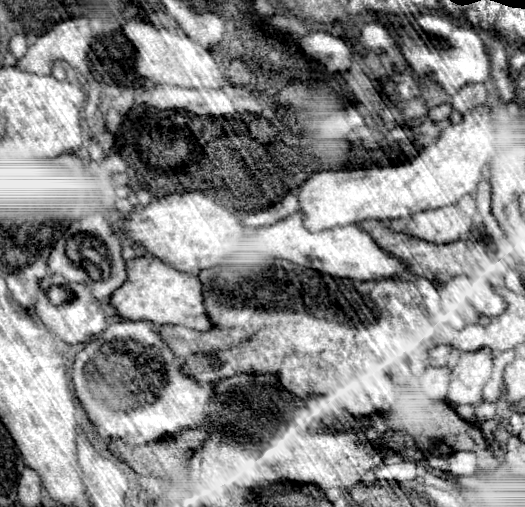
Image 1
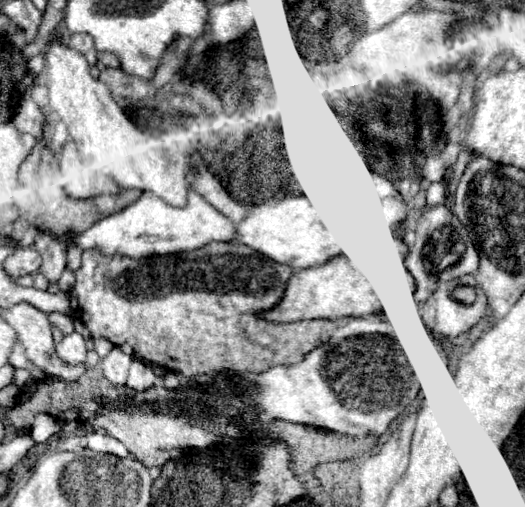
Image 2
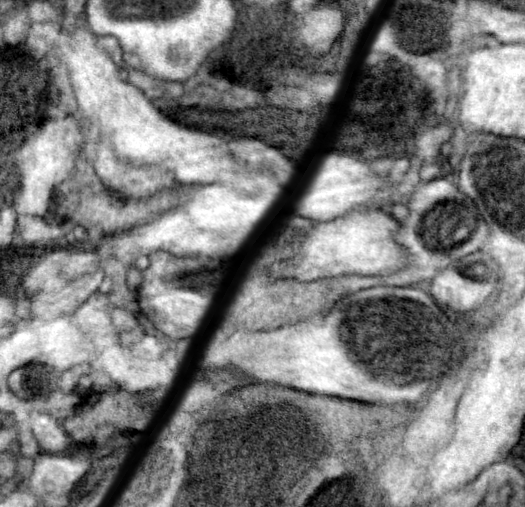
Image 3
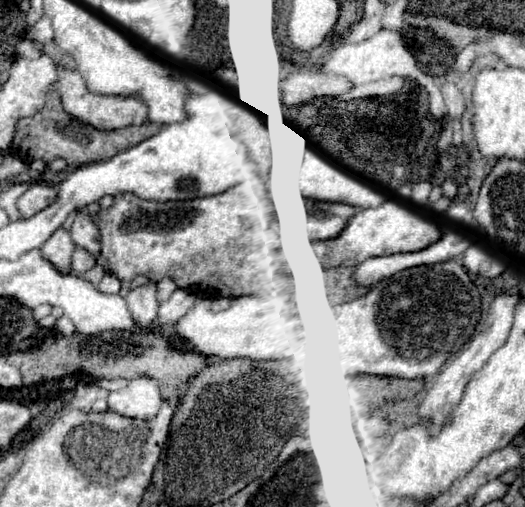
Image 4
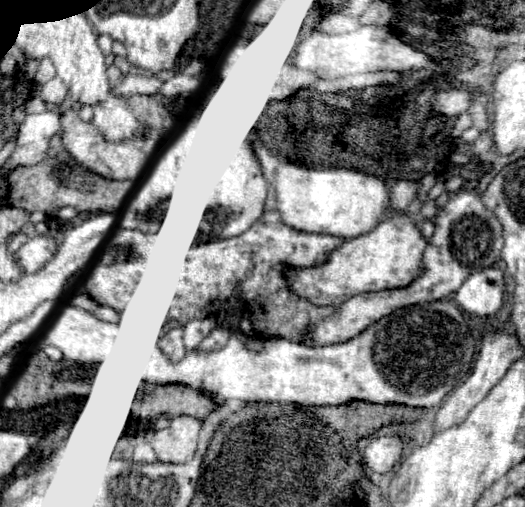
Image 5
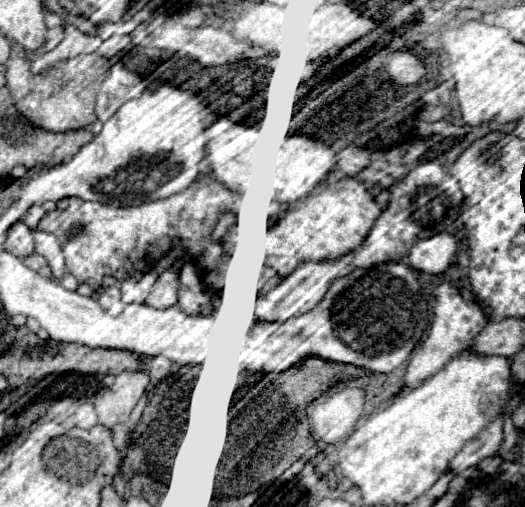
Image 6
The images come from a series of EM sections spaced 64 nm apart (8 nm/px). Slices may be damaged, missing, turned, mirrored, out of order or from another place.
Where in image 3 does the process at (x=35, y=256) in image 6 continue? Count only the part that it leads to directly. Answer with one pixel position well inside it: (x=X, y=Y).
(x=123, y=320)

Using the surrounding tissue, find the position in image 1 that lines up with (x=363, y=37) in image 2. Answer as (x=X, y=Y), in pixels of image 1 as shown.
(x=220, y=63)

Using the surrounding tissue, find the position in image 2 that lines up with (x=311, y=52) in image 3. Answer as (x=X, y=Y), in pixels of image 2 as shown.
(x=302, y=42)

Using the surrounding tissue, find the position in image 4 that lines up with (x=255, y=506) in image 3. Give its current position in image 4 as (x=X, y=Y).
(x=226, y=479)

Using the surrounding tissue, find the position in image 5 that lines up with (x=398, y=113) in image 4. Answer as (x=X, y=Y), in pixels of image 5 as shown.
(x=405, y=105)

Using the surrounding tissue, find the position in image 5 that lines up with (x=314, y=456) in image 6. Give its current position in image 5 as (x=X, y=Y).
(x=362, y=492)

